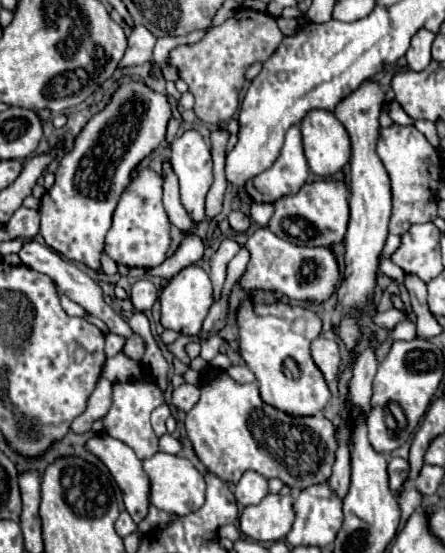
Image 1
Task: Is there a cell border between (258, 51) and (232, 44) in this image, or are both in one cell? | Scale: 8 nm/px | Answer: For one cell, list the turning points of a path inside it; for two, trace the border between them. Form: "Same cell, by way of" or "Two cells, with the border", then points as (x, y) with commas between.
Same cell, by way of (258, 47), (238, 39)

